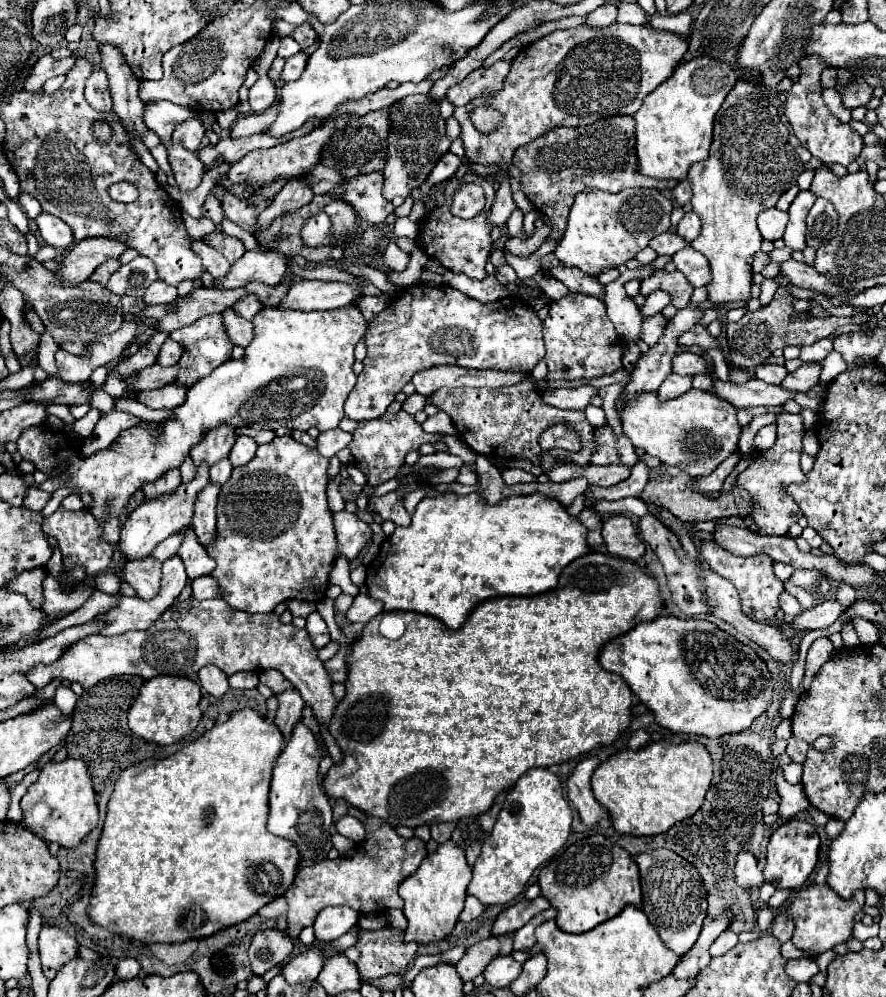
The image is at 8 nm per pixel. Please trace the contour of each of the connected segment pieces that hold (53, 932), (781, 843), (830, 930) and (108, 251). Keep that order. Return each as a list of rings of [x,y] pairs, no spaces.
[[[42,925],[38,947],[42,957],[42,973],[48,981],[52,981],[68,961],[78,957],[78,943],[54,925]]]
[[[790,819],[782,823],[768,841],[768,853],[766,853],[766,867],[764,877],[770,885],[776,889],[798,889],[804,885],[808,875],[812,873],[816,861],[818,861],[818,847],[820,837],[816,833],[816,827],[810,821],[804,819]]]
[[[810,885],[806,889],[800,889],[798,897],[788,905],[788,915],[796,923],[796,931],[792,937],[792,943],[802,951],[818,951],[824,953],[832,949],[834,945],[846,941],[852,935],[854,927],[854,915],[864,907],[864,891],[854,891],[850,899],[842,899],[838,893],[834,893],[828,885]]]
[[[84,239],[78,241],[72,251],[68,251],[68,255],[60,261],[58,271],[54,275],[58,275],[58,281],[62,283],[62,287],[68,285],[78,285],[86,279],[90,279],[92,271],[104,263],[106,259],[118,259],[122,253],[126,251],[126,247],[122,247],[122,243],[114,243],[114,239]]]

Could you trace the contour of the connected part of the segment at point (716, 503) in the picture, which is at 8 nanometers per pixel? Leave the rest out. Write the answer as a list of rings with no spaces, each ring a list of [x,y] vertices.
[[[664,463],[658,467],[652,467],[648,471],[648,483],[642,489],[642,493],[638,495],[638,499],[670,511],[676,519],[680,519],[684,523],[712,521],[712,519],[724,519],[724,517],[732,517],[732,515],[746,517],[752,511],[752,499],[750,499],[750,495],[746,495],[746,491],[742,491],[742,487],[736,485],[730,493],[726,493],[726,495],[720,493],[718,499],[708,499],[708,497],[704,497],[704,493],[692,491],[690,475],[686,475],[680,467],[672,467],[672,465],[664,465]]]

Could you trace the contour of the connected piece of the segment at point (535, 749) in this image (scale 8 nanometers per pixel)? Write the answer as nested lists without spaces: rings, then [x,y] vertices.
[[[594,551],[594,553],[588,553],[588,555],[584,555],[584,557],[576,559],[576,561],[572,561],[572,563],[560,573],[558,585],[556,585],[552,591],[546,591],[546,593],[540,593],[540,595],[534,595],[534,597],[494,597],[494,599],[482,601],[482,603],[478,605],[478,609],[474,609],[474,611],[468,615],[466,623],[464,623],[458,631],[446,629],[444,623],[440,623],[440,621],[434,619],[434,617],[422,615],[422,613],[392,611],[377,615],[370,623],[366,623],[362,635],[352,643],[352,651],[350,651],[350,655],[348,655],[348,677],[346,677],[346,683],[344,683],[344,685],[346,685],[346,697],[338,703],[338,707],[336,707],[336,711],[334,711],[334,715],[332,715],[332,721],[330,721],[330,725],[328,725],[328,731],[330,731],[330,735],[336,739],[338,747],[342,749],[344,759],[342,759],[342,763],[334,763],[334,765],[330,767],[330,771],[324,775],[324,779],[322,779],[322,791],[324,791],[330,799],[334,799],[334,801],[336,801],[336,799],[344,799],[348,805],[352,805],[352,807],[356,807],[356,809],[360,809],[360,811],[364,811],[364,813],[368,813],[368,815],[372,815],[372,817],[384,819],[384,821],[386,821],[388,825],[392,825],[392,827],[406,825],[406,827],[412,827],[412,829],[414,829],[414,827],[418,827],[418,825],[432,825],[432,823],[444,823],[444,821],[458,821],[458,819],[462,819],[462,817],[482,815],[486,809],[492,807],[494,799],[496,799],[502,791],[508,791],[508,789],[520,779],[520,775],[524,775],[528,769],[532,769],[532,767],[550,767],[550,765],[558,765],[558,763],[576,759],[578,755],[584,755],[584,753],[588,753],[588,751],[592,751],[592,749],[596,749],[596,747],[600,747],[600,745],[612,745],[612,743],[620,737],[618,733],[624,733],[624,731],[628,729],[630,721],[632,721],[632,691],[630,691],[630,687],[626,685],[626,681],[624,681],[620,675],[608,673],[608,671],[604,671],[604,669],[600,667],[600,663],[598,663],[598,651],[602,649],[604,643],[612,641],[614,637],[624,635],[626,631],[630,631],[632,627],[640,625],[642,621],[652,621],[652,619],[656,619],[658,613],[660,613],[660,609],[662,609],[662,599],[660,599],[658,583],[656,583],[654,577],[648,577],[648,575],[642,571],[642,567],[640,567],[638,563],[634,563],[634,561],[628,561],[628,559],[620,559],[620,557],[614,557],[614,555],[606,555],[606,553]]]

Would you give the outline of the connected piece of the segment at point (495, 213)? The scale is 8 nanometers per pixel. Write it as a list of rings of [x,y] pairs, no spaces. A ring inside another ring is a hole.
[[[496,177],[496,181],[500,183],[500,187],[496,189],[496,199],[490,207],[490,213],[488,213],[488,223],[492,227],[502,227],[506,225],[510,213],[516,209],[516,203],[512,199],[512,191],[510,191],[510,183],[502,177]]]

